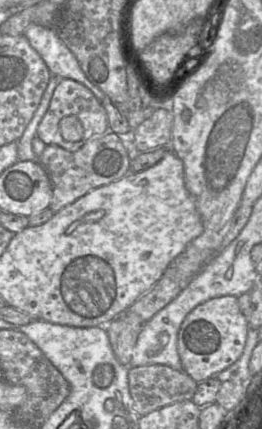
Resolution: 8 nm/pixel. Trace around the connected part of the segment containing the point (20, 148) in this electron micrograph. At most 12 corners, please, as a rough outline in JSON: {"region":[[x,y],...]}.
{"region":[[51,75],[30,123],[17,140],[18,161],[38,161],[32,149],[61,77]]}

